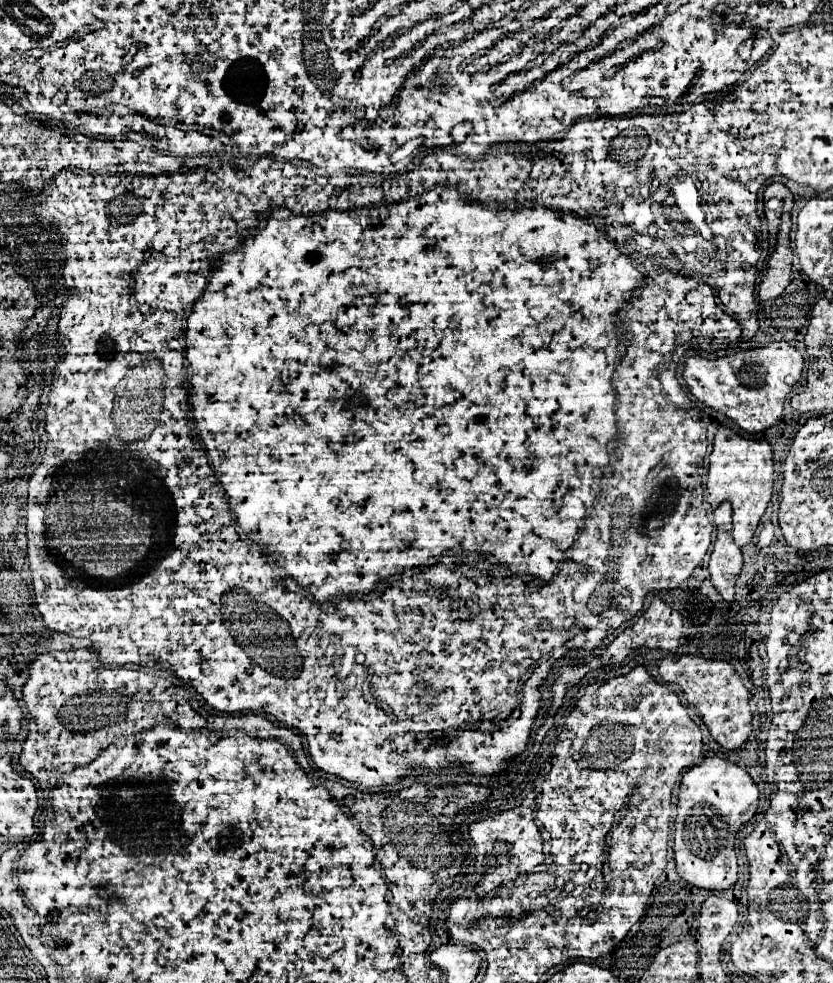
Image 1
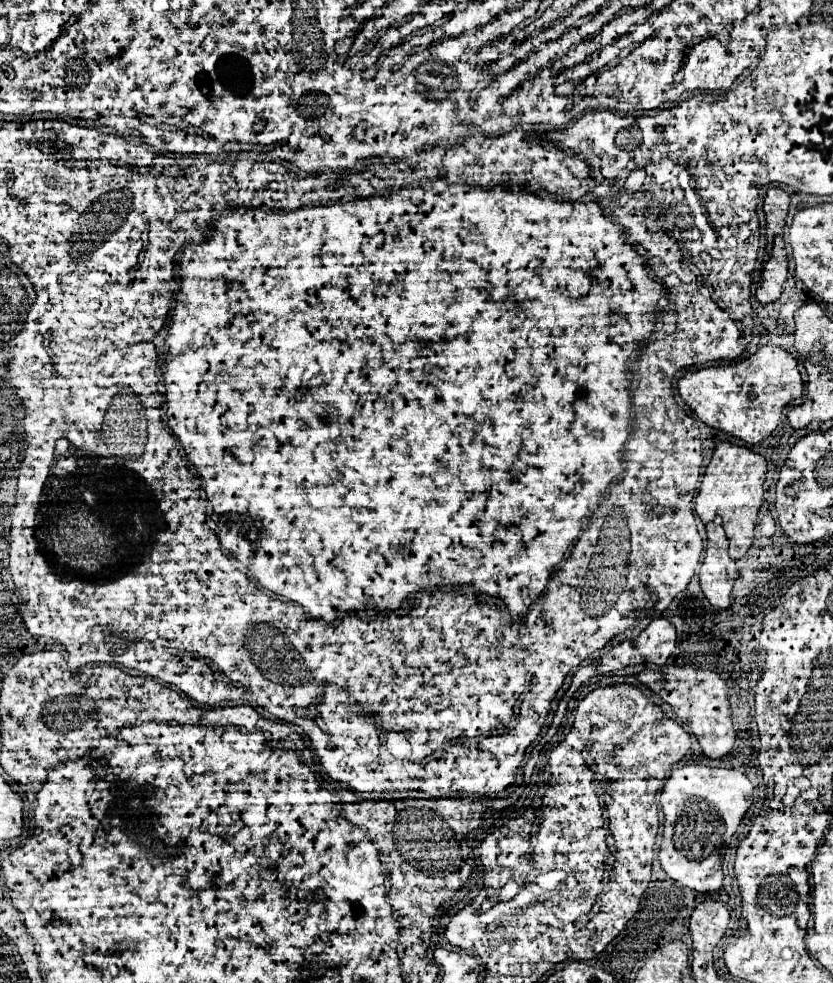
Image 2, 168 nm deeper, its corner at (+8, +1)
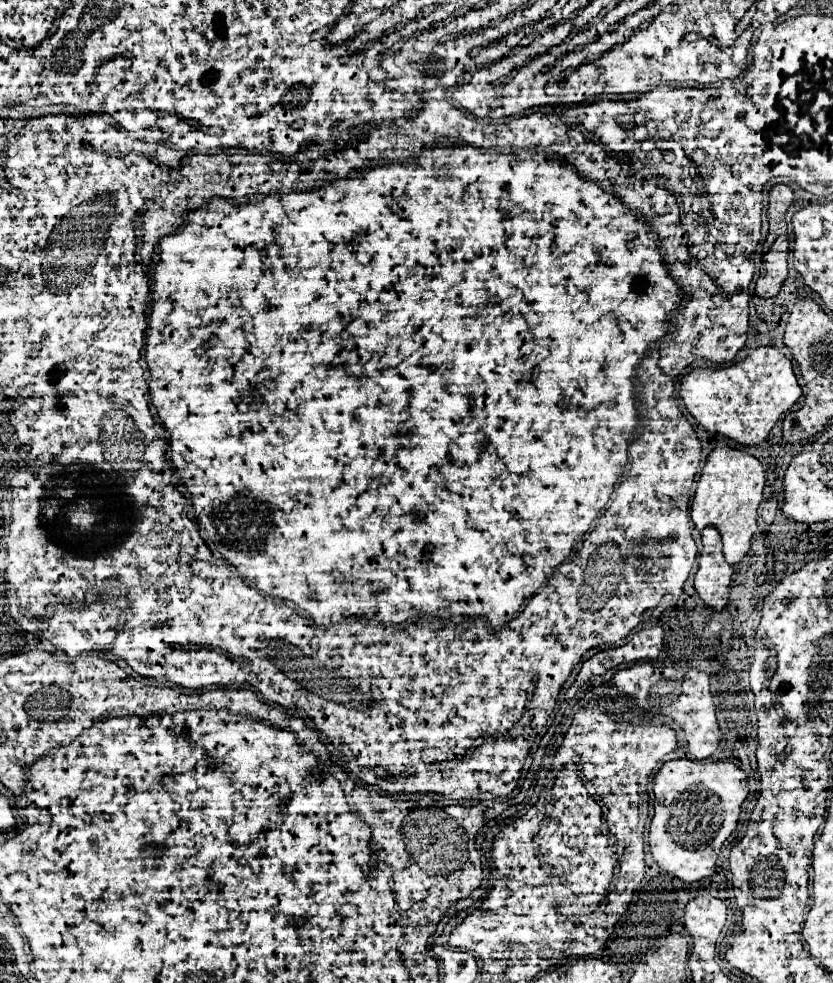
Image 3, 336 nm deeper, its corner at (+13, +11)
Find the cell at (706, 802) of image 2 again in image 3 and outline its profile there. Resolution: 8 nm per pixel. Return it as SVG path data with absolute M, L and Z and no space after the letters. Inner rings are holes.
M687 758L669 760L661 766L661 770L653 780L653 794L655 794L653 802L655 816L651 820L649 846L655 862L665 872L677 876L683 882L697 882L709 878L715 872L719 848L735 830L741 814L741 804L749 794L747 774L733 762L709 762L709 760L687 760Z

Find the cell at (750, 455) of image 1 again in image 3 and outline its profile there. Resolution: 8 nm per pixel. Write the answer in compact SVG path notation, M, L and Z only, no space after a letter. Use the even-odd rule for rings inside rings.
M717 444L697 482L697 490L691 502L691 520L695 528L705 528L707 524L715 526L723 538L723 554L729 564L737 564L751 548L751 536L757 528L757 506L763 498L765 470L761 462L745 450L731 448L727 444Z

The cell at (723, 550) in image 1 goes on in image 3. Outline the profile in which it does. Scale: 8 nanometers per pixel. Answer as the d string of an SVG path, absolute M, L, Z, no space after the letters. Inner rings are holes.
M713 526L703 528L701 540L703 550L699 556L699 570L695 574L695 590L707 606L721 610L729 600L733 566L725 562L721 552L721 536L713 530Z

